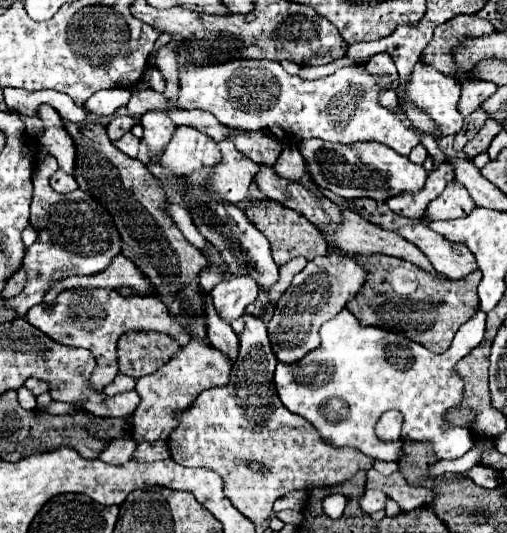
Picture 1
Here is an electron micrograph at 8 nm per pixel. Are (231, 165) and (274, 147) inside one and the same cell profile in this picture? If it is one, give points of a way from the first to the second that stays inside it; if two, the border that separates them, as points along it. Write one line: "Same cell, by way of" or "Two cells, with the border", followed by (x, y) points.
Two cells, with the border (228, 139), (235, 144), (235, 147), (240, 152), (243, 152), (243, 155), (248, 156), (250, 160), (260, 165)

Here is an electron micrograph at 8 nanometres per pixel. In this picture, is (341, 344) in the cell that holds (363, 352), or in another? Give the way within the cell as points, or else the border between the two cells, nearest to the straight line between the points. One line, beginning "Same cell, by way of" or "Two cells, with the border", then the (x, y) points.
Same cell, by way of (342, 345)

